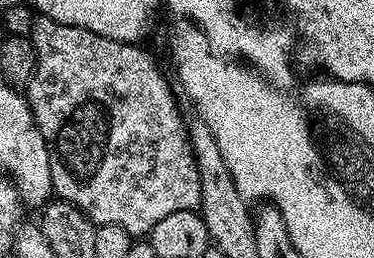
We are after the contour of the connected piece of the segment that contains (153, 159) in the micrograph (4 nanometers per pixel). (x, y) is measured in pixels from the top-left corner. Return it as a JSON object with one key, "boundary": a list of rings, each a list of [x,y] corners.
{"boundary":[[[46,18],[36,19],[29,37],[35,47],[35,73],[27,83],[25,95],[27,103],[31,105],[31,113],[41,130],[41,138],[45,138],[49,150],[49,170],[51,171],[51,187],[54,195],[61,200],[67,200],[73,206],[77,206],[89,217],[95,225],[108,224],[109,226],[121,226],[129,230],[132,238],[146,237],[168,214],[177,214],[177,210],[198,209],[201,202],[201,178],[197,170],[195,156],[191,153],[191,141],[189,128],[183,125],[183,116],[175,105],[175,96],[163,77],[163,72],[151,61],[151,56],[145,49],[135,44],[122,44],[116,40],[105,38],[101,34],[93,34],[84,28],[77,26],[65,26],[61,22],[53,22]]]}

